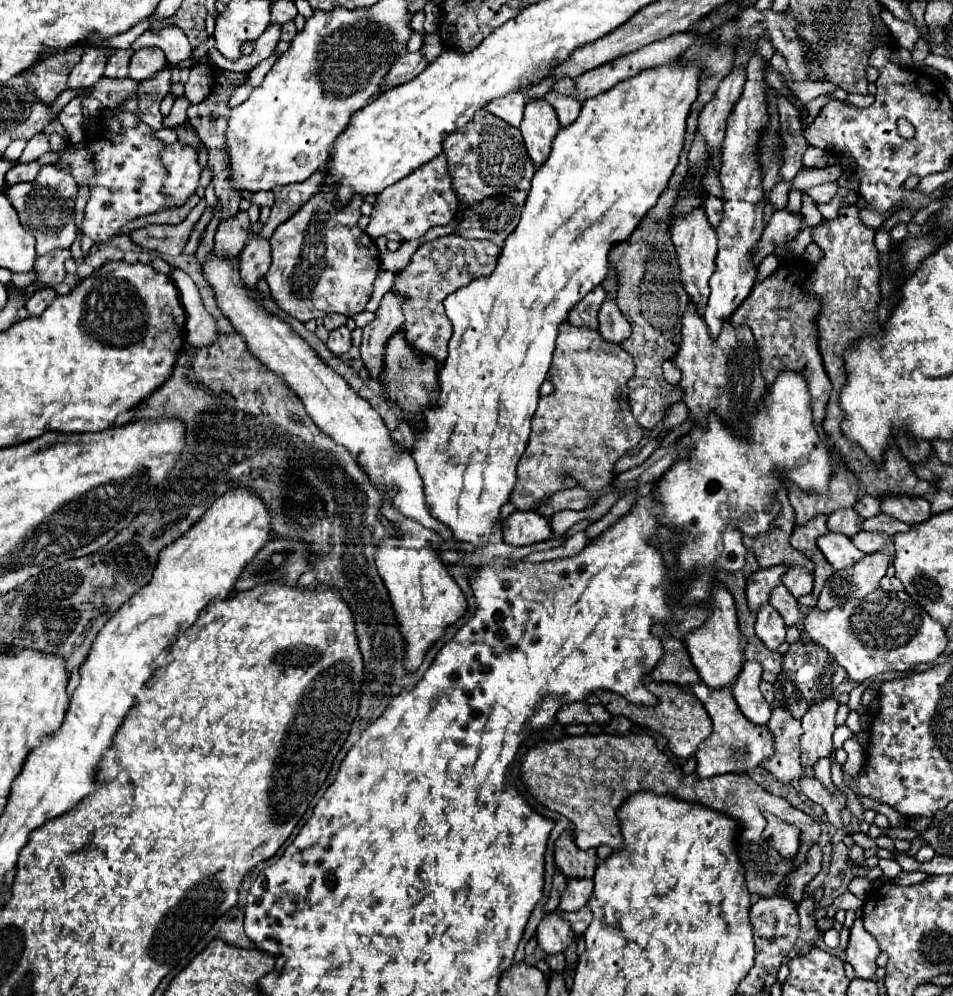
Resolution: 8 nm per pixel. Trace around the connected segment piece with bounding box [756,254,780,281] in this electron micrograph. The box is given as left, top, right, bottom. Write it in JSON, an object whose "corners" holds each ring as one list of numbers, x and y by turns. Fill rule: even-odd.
{"corners":[[771,254,763,259,758,268,758,276,756,281,763,280,767,276,769,276,778,266,780,265,780,261,775,254]]}

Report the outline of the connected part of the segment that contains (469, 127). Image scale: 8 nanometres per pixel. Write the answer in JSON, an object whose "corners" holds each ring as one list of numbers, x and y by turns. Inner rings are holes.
{"corners":[[478,110,472,122,450,134,444,142,444,154,448,158,448,172,452,176,452,188,456,190,458,202,468,206,494,194,506,194,514,188,530,190,530,180,536,172,532,158,526,154,520,130,514,130,514,126,488,110]]}

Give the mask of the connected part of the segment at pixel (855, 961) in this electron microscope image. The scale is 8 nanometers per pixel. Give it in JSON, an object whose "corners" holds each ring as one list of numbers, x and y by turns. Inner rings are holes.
{"corners":[[856,916,856,922,850,930,850,942,846,948,846,962,854,968,858,978,874,980,876,978,876,958,880,954,880,946,872,934,868,934,862,926,862,918]]}

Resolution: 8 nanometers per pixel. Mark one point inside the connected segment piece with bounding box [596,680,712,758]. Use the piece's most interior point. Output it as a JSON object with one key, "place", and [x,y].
{"place":[679,715]}

